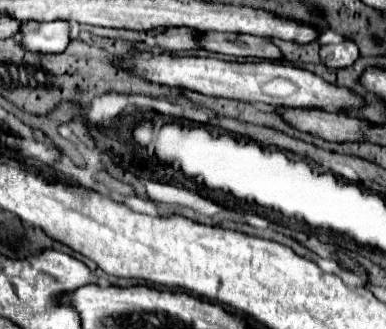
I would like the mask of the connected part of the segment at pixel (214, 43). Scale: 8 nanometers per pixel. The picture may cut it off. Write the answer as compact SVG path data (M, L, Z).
M203 33L199 43L207 51L231 55L235 59L241 57L255 57L255 59L269 59L269 61L283 59L281 49L273 41L263 37L237 35L237 33Z

